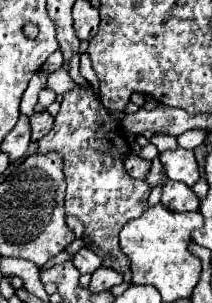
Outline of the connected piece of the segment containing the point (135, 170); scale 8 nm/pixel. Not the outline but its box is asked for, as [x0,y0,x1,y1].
[123,154,151,180]

